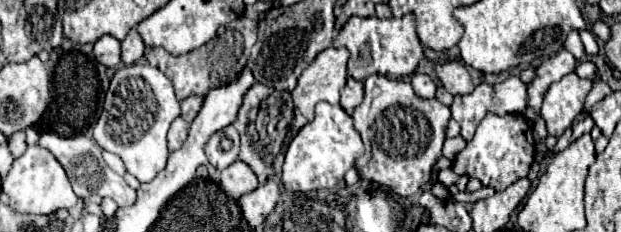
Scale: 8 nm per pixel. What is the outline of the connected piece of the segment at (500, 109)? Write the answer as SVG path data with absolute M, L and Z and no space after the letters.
M510 76L508 80L494 84L482 82L468 96L454 96L454 104L450 106L452 118L460 124L460 136L470 140L474 136L480 120L492 112L498 116L504 114L522 114L528 104L528 84L524 84L518 76Z

